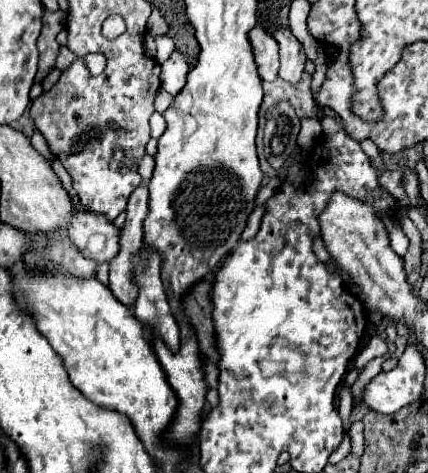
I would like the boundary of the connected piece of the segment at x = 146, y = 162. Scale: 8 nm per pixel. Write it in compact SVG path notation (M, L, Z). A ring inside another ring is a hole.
M144 155L140 165L138 165L138 173L142 175L142 181L150 181L152 169L154 169L154 157L152 155Z

